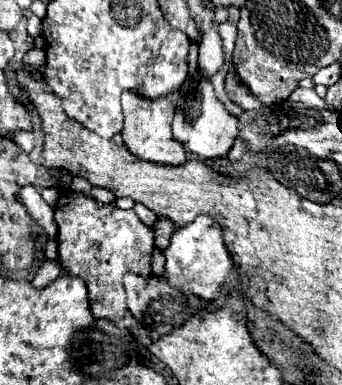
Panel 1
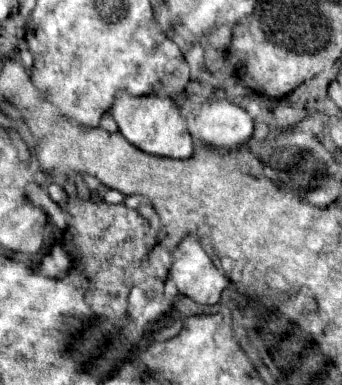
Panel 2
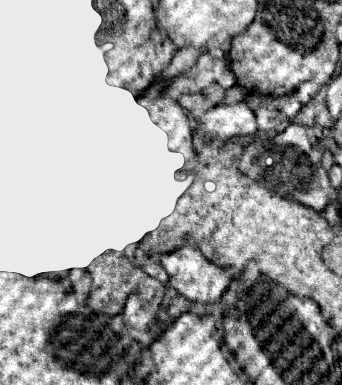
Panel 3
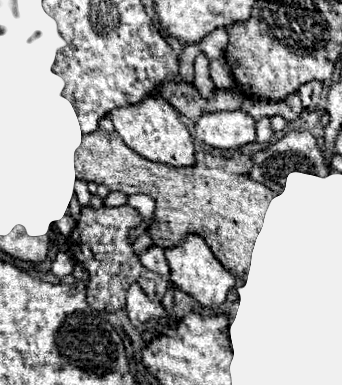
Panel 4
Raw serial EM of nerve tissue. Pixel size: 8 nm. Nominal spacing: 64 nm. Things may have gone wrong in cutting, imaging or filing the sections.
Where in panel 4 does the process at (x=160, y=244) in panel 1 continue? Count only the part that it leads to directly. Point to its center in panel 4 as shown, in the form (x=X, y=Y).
(x=152, y=259)

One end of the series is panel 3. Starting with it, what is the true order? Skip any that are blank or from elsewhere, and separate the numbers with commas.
3, 4, 2, 1

